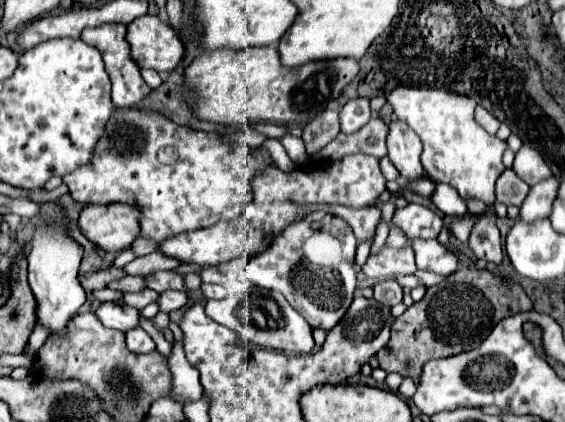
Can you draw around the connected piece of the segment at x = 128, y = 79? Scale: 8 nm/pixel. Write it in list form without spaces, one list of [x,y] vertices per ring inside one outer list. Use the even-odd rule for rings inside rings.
[[[101,25],[101,27],[95,27],[95,29],[85,29],[81,33],[81,39],[87,45],[93,45],[95,49],[99,49],[103,63],[105,63],[105,69],[107,69],[111,83],[113,83],[113,93],[111,93],[113,103],[121,109],[141,103],[151,93],[151,87],[143,81],[137,63],[133,63],[133,59],[131,59],[131,47],[125,39],[125,31],[127,31],[125,25]]]

